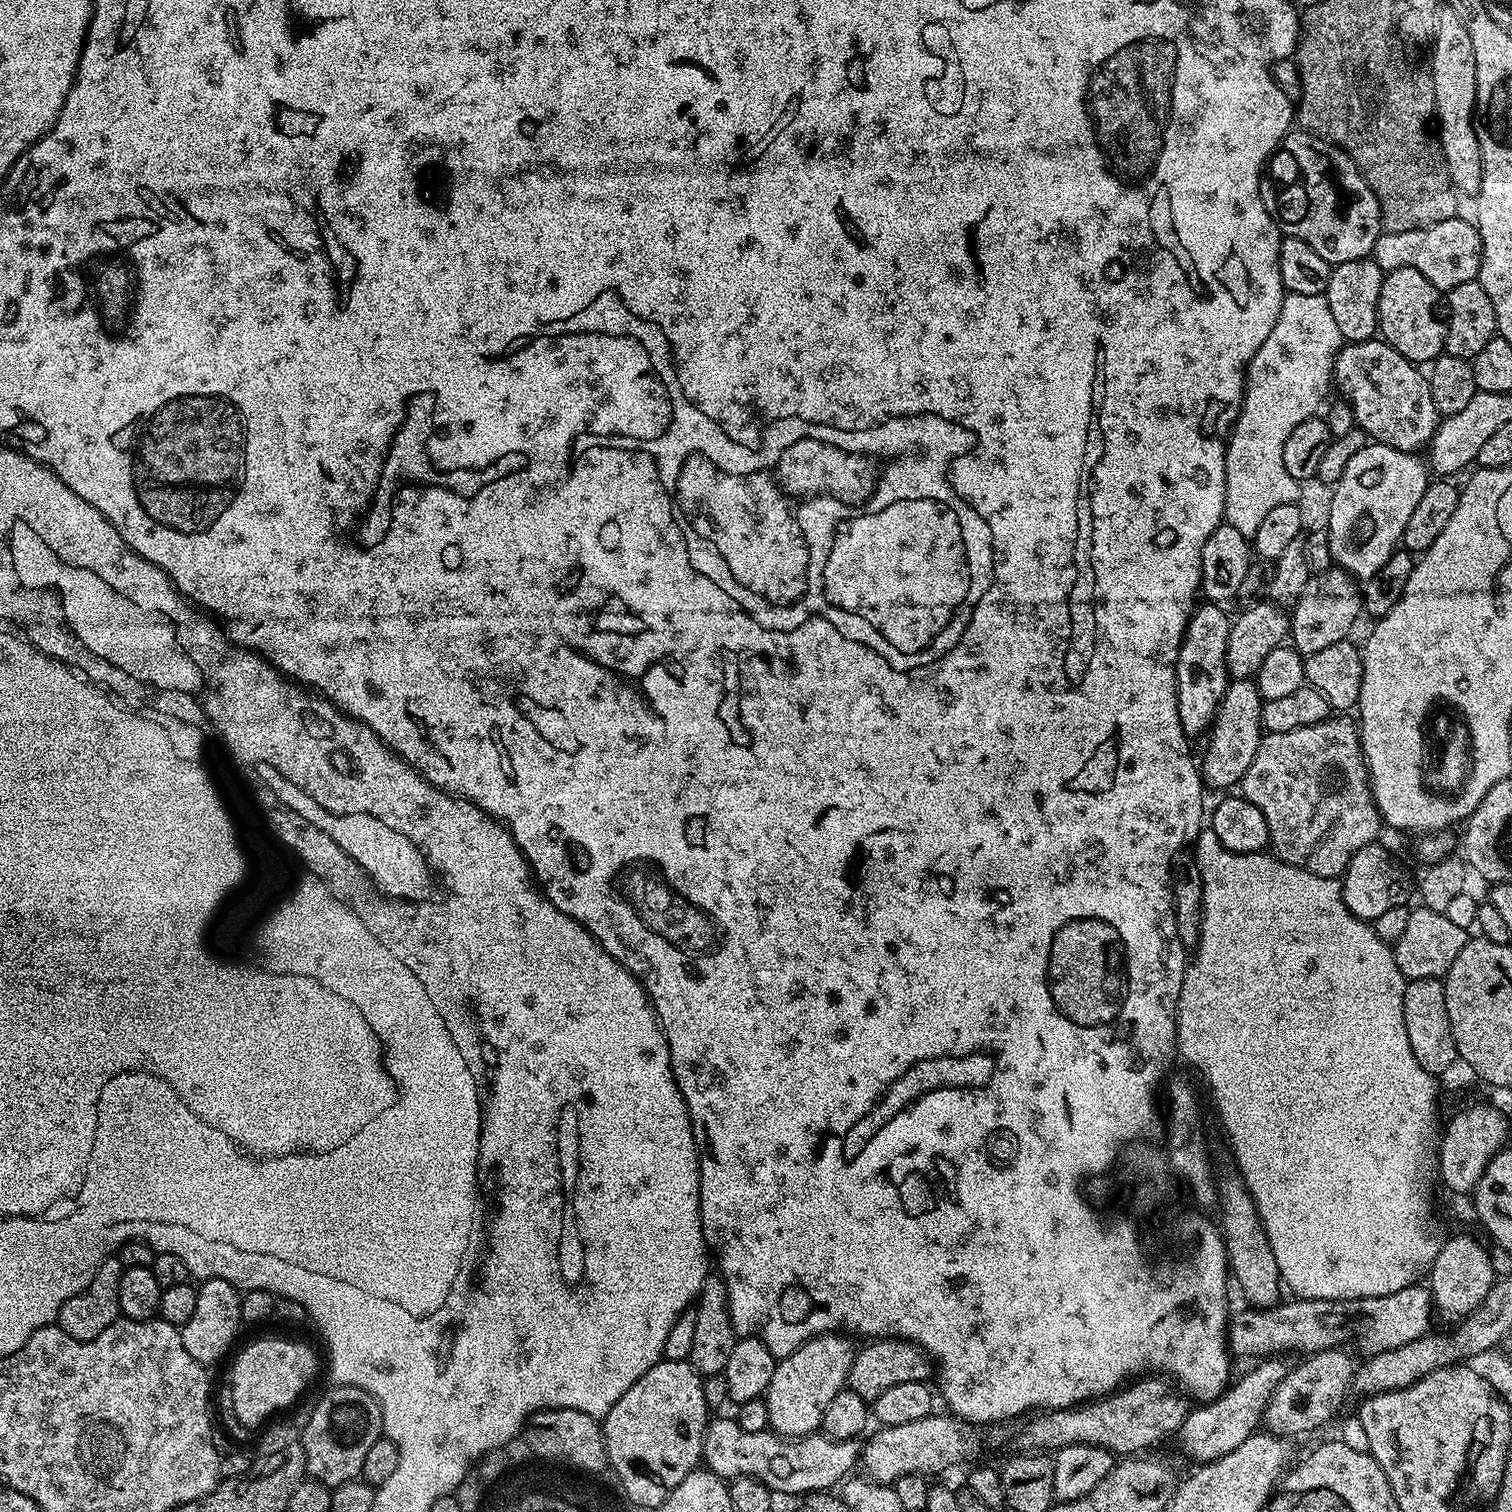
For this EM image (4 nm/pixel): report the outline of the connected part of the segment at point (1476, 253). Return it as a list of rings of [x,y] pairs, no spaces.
[[[1471,219],[1447,220],[1438,222],[1438,226],[1430,226],[1422,230],[1406,230],[1405,232],[1384,232],[1376,239],[1376,245],[1372,247],[1371,259],[1376,261],[1377,266],[1385,274],[1396,268],[1413,268],[1436,287],[1437,293],[1447,294],[1454,290],[1454,286],[1462,286],[1462,282],[1470,282],[1477,279],[1480,274],[1480,259],[1482,258],[1482,242],[1480,241],[1480,230]]]

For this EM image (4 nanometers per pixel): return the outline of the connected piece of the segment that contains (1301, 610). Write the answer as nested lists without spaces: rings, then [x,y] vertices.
[[[1335,566],[1324,572],[1313,572],[1296,604],[1290,608],[1290,644],[1301,656],[1318,654],[1334,642],[1342,642],[1353,634],[1356,619],[1362,616],[1362,588],[1343,568]]]

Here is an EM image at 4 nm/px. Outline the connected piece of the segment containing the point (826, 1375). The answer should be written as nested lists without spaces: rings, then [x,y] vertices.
[[[844,1334],[816,1336],[777,1363],[774,1378],[770,1378],[766,1393],[768,1426],[771,1431],[777,1436],[795,1438],[811,1436],[820,1428],[826,1406],[830,1406],[834,1394],[841,1392],[848,1383],[850,1366],[857,1354],[851,1342]]]

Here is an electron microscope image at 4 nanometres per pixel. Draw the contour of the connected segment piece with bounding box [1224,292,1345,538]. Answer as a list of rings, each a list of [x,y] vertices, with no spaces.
[[[1294,294],[1285,295],[1282,310],[1278,314],[1278,322],[1274,322],[1274,330],[1266,337],[1266,342],[1258,346],[1258,354],[1248,364],[1244,378],[1244,401],[1240,407],[1240,416],[1232,425],[1232,431],[1226,441],[1224,457],[1226,458],[1226,502],[1224,503],[1224,520],[1238,534],[1252,537],[1259,524],[1274,510],[1274,506],[1286,506],[1297,503],[1301,498],[1301,481],[1290,478],[1286,470],[1286,462],[1282,462],[1282,446],[1286,438],[1290,438],[1290,430],[1296,429],[1301,422],[1317,415],[1325,403],[1324,395],[1334,384],[1332,367],[1336,355],[1345,343],[1338,325],[1334,322],[1334,314],[1330,314],[1330,302],[1327,295]]]

